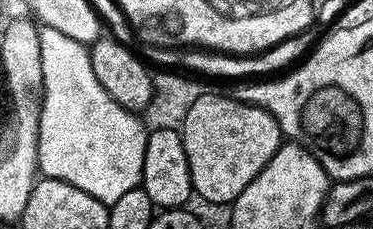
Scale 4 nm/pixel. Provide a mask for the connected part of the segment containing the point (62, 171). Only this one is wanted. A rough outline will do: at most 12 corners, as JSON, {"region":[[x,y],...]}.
{"region":[[38,36],[39,172],[107,205],[142,182],[148,127],[87,44]]}

